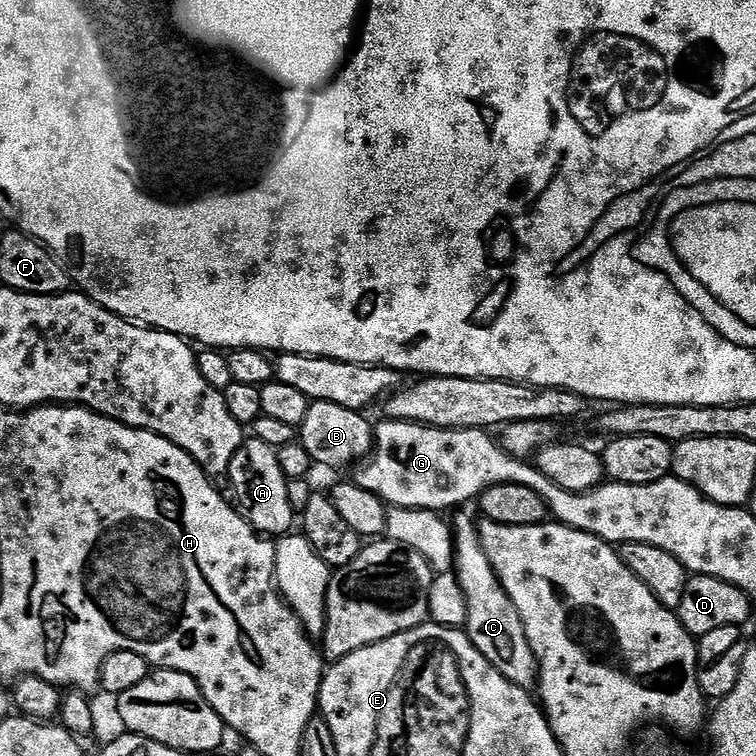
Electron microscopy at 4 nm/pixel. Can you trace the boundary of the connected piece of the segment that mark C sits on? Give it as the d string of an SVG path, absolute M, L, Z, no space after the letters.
M468 516L454 520L454 539L456 541L456 562L454 571L468 600L468 617L464 628L470 642L510 682L531 689L537 683L536 659L534 658L522 618L514 602L506 594L502 582L496 577L496 571L490 566L490 558L480 545L480 533L477 521Z

